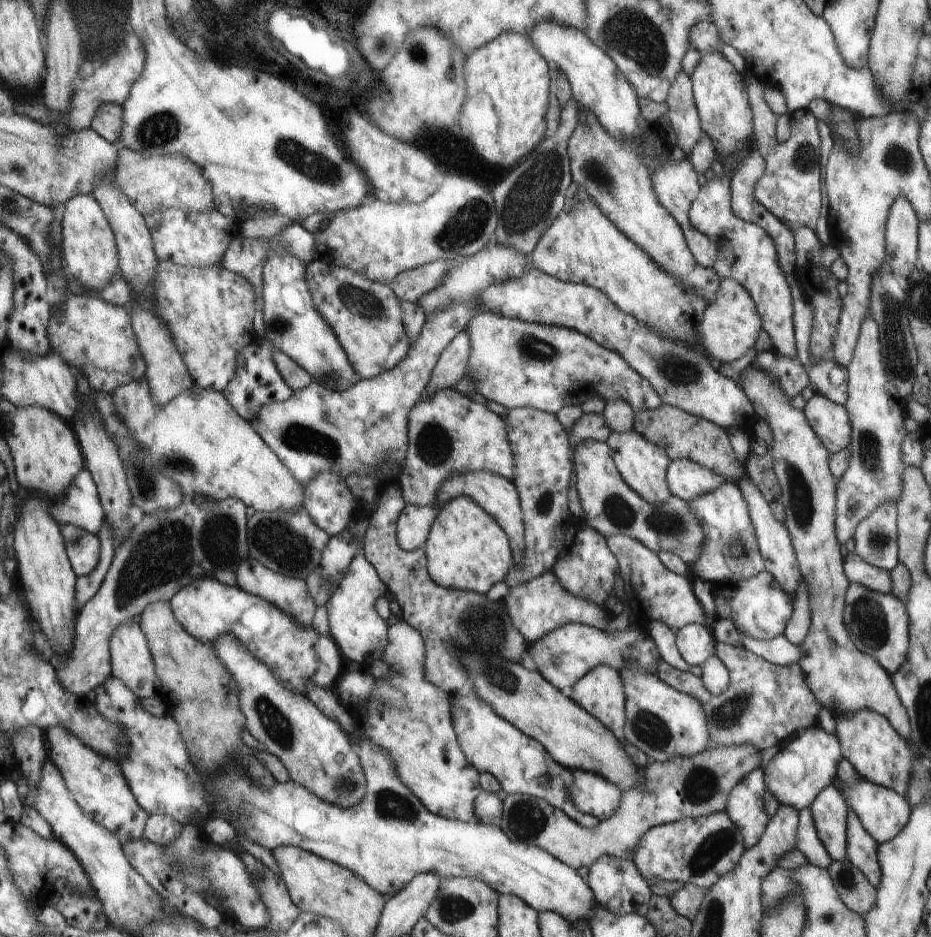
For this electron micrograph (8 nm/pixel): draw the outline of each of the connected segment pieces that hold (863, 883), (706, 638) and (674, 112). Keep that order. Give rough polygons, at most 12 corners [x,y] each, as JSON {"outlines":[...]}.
{"outlines":[[[847,858],[827,872],[839,898],[863,916],[877,900],[877,888]],[[689,624],[675,630],[677,650],[689,666],[715,654],[711,628]],[[691,76],[673,80],[665,104],[675,142],[687,158],[703,140]]]}

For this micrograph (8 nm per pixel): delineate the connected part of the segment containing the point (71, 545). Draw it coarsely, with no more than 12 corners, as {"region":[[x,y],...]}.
{"region":[[63,526],[79,576],[101,566],[103,538],[79,526]]}

